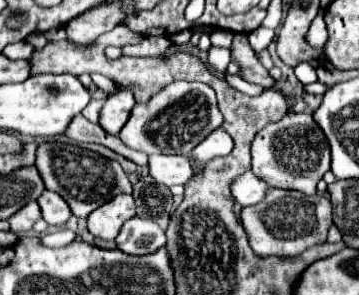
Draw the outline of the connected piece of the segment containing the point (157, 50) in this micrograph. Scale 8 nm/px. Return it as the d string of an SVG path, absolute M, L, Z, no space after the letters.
M146 37L142 39L140 45L126 45L122 47L124 55L132 55L132 57L148 57L148 55L164 55L170 47L170 39L168 37Z

